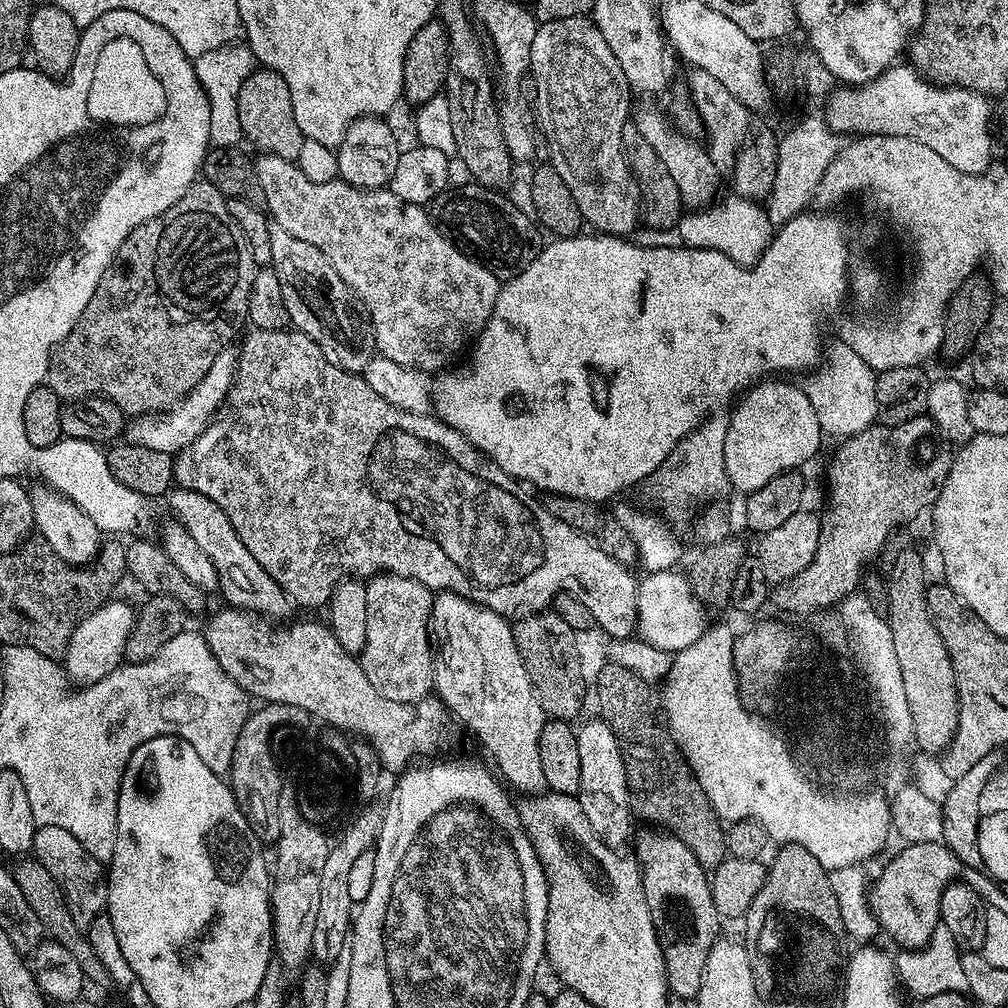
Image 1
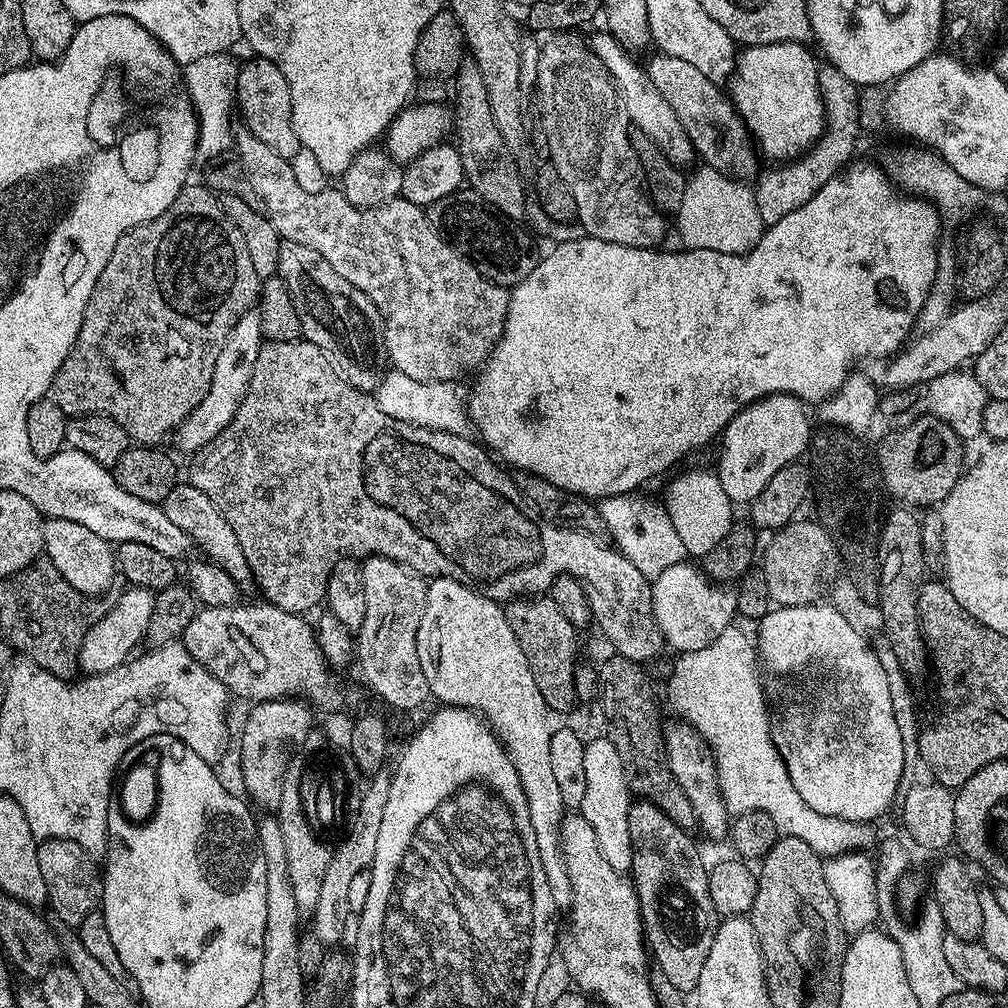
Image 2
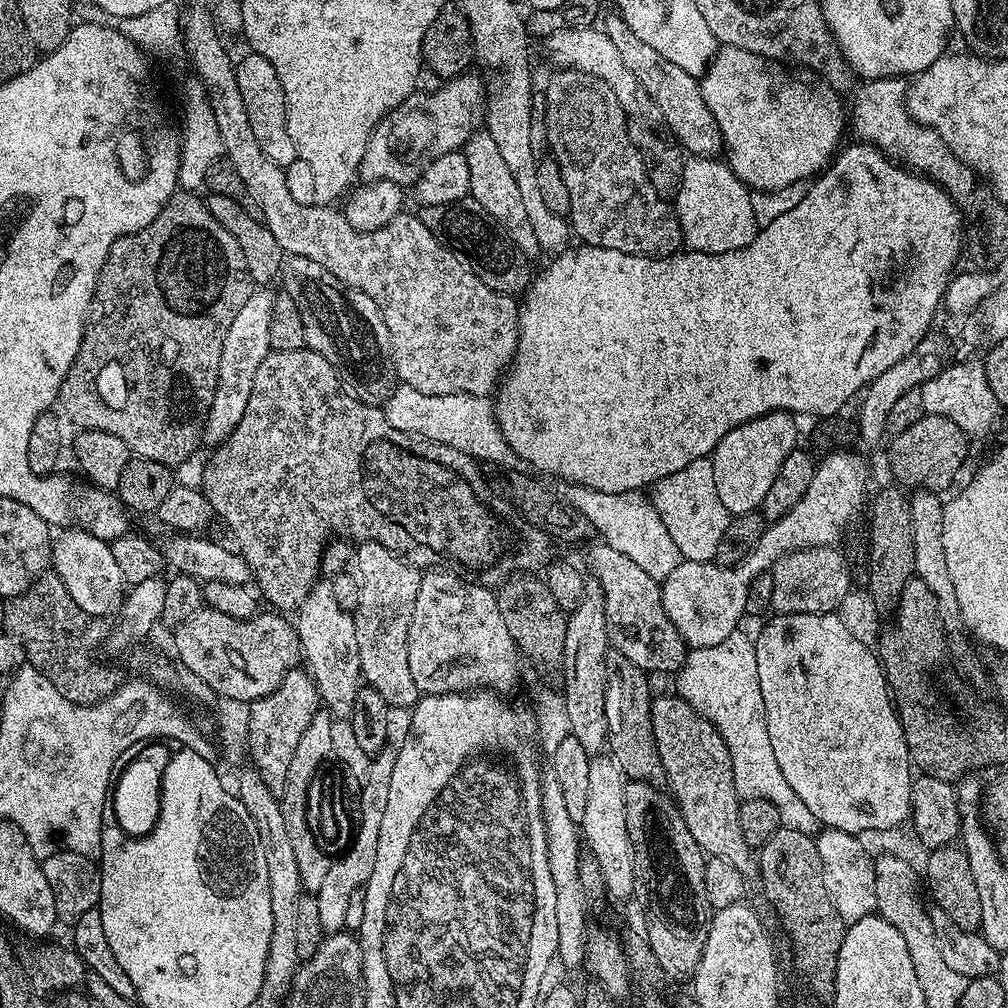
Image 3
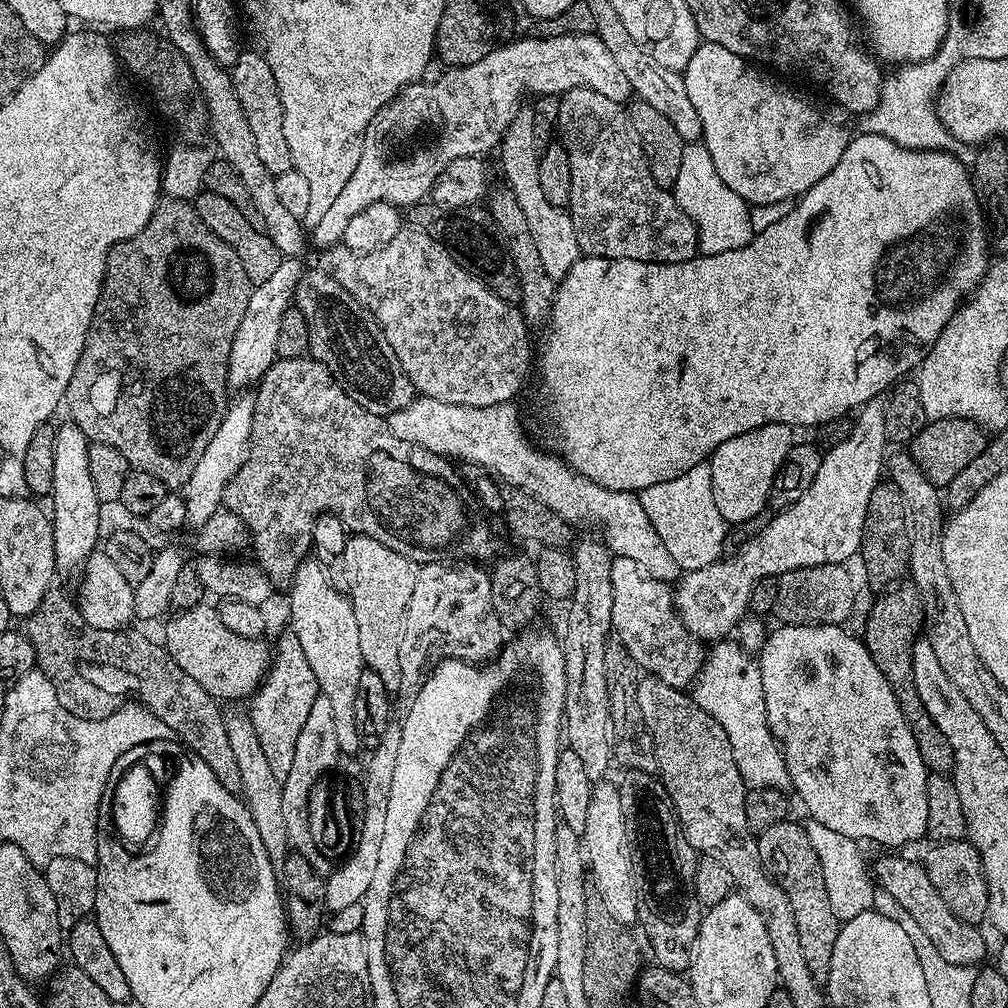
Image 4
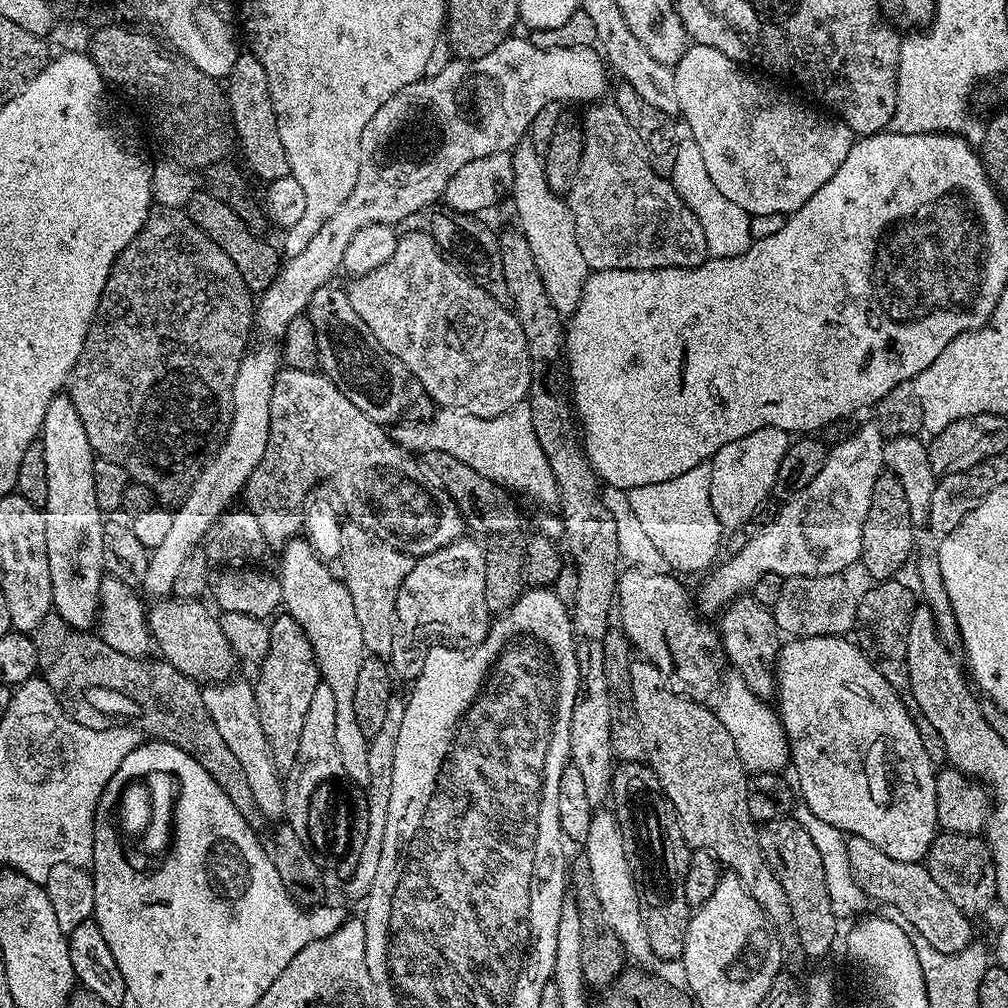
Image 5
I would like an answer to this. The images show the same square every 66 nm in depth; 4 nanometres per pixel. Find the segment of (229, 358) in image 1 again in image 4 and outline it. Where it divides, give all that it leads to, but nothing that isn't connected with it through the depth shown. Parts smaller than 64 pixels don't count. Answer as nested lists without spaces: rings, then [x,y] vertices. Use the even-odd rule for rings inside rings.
[[[296,258],[281,259],[278,270],[274,270],[274,274],[270,278],[266,278],[266,282],[255,285],[250,294],[250,302],[246,302],[246,314],[242,314],[242,322],[238,322],[238,330],[234,334],[234,342],[230,350],[230,362],[228,363],[228,386],[232,390],[244,390],[249,386],[255,386],[260,383],[260,379],[266,374],[266,370],[275,360],[276,347],[278,346],[278,326],[282,322],[282,314],[286,314],[288,308],[293,307],[296,287],[302,278],[300,272],[301,261]]]

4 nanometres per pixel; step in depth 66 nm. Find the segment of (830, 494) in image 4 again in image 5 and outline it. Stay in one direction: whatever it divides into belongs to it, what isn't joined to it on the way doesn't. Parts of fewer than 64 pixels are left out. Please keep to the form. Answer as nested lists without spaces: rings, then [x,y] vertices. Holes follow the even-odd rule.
[[[868,422],[857,430],[853,436],[845,438],[841,444],[832,444],[826,466],[818,470],[818,478],[806,486],[797,496],[785,500],[779,505],[774,519],[761,523],[757,532],[741,546],[728,561],[717,563],[703,577],[700,589],[694,592],[694,603],[704,618],[716,618],[738,596],[751,593],[754,582],[762,578],[762,574],[778,574],[785,578],[790,576],[839,576],[847,573],[847,568],[860,559],[862,550],[862,526],[866,522],[866,514],[870,510],[870,494],[874,490],[874,482],[878,482],[884,466],[884,442],[875,423]]]

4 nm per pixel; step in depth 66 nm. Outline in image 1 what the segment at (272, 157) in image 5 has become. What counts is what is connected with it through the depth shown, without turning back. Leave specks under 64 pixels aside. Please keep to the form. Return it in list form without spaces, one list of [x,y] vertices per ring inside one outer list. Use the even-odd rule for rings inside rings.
[[[257,67],[242,82],[236,101],[243,139],[260,148],[256,150],[261,153],[295,162],[306,138],[298,130],[298,122],[294,122],[294,102],[290,102],[290,86],[286,86],[286,78],[270,68]]]

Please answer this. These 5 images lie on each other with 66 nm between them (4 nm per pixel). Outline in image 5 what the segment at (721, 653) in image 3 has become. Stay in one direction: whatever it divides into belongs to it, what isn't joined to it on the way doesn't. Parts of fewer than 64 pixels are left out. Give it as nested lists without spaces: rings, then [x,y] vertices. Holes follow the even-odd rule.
[[[731,675],[723,677],[718,695],[715,697],[716,717],[720,719],[722,726],[726,726],[730,738],[734,738],[734,750],[738,750],[738,758],[749,773],[783,773],[789,767],[790,753],[788,735],[780,725],[779,715],[774,711],[773,705],[772,708],[768,705],[769,701],[765,697],[757,694],[755,687],[743,675]]]

